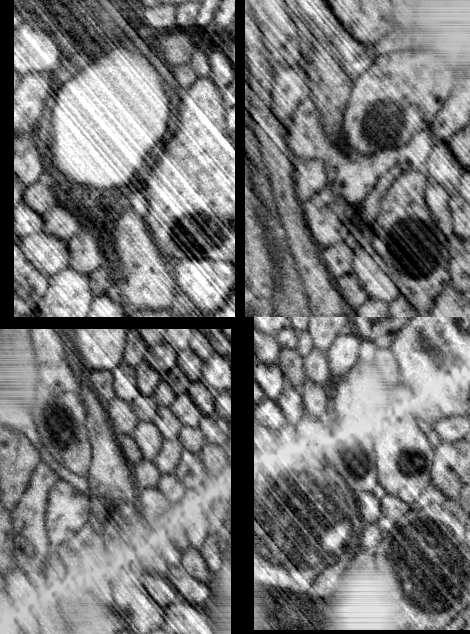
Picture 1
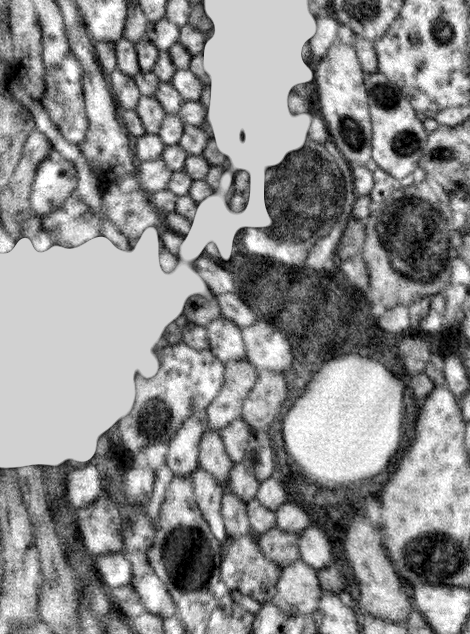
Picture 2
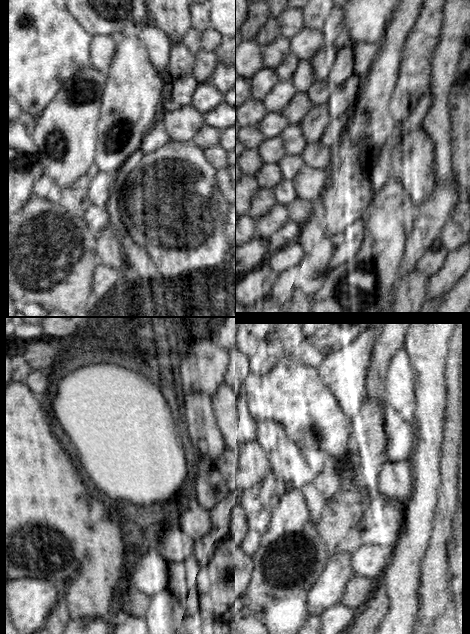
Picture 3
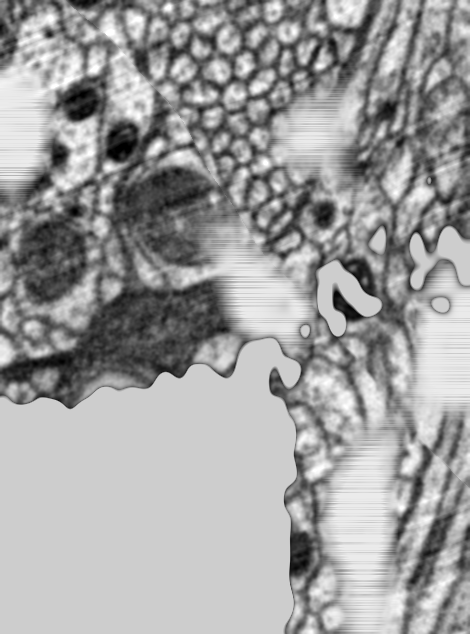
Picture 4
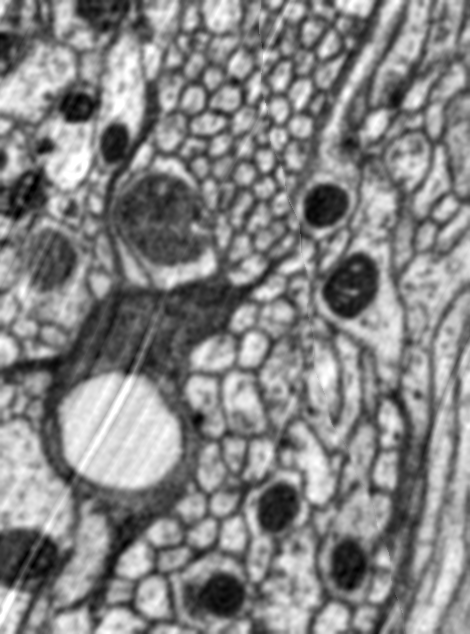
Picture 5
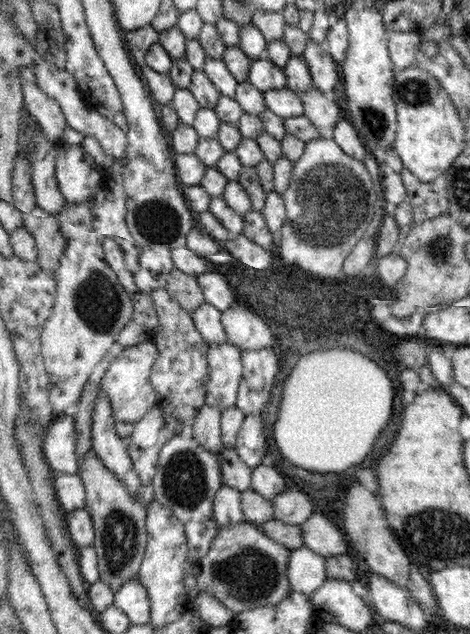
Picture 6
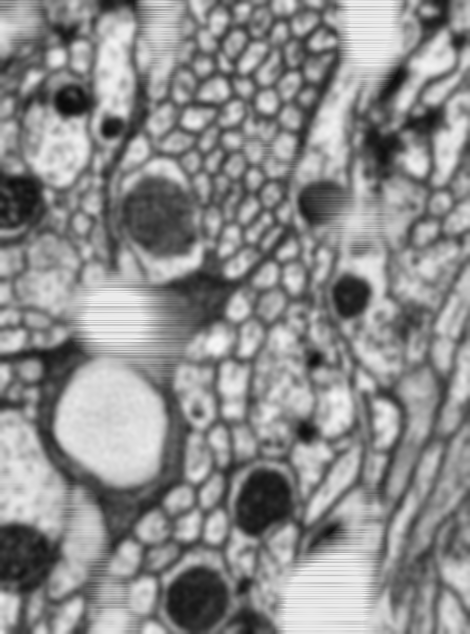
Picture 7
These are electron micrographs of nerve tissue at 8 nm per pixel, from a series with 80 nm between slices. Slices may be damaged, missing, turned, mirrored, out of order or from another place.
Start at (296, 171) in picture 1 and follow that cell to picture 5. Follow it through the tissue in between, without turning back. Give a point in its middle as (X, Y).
(388, 473)

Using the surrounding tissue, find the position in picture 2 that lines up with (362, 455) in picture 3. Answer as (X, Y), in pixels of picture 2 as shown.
(112, 453)

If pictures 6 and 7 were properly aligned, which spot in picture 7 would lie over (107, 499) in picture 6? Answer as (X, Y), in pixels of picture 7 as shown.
(347, 515)

